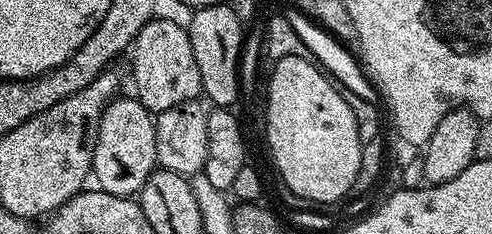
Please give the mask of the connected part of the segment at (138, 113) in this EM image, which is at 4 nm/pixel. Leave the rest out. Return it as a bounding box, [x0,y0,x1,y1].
[91,95,158,197]

